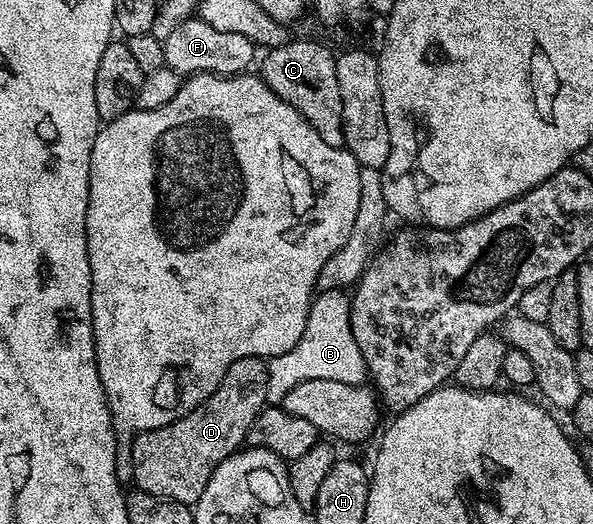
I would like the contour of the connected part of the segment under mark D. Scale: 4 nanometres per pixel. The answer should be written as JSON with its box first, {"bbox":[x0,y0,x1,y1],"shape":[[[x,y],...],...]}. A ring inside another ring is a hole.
{"bbox":[132,357,268,506],"shape":[[[261,357],[238,358],[226,370],[222,382],[206,397],[193,412],[176,417],[169,424],[160,428],[151,428],[148,432],[135,433],[132,444],[132,476],[136,479],[135,487],[141,492],[156,496],[160,500],[173,500],[179,504],[195,506],[206,490],[206,482],[214,470],[226,458],[239,452],[245,443],[253,422],[268,404],[268,365]]]}

